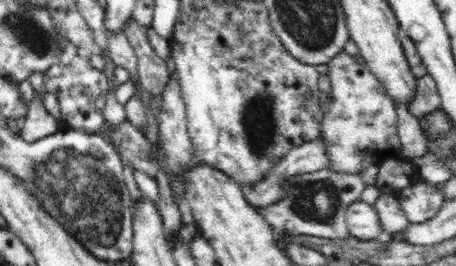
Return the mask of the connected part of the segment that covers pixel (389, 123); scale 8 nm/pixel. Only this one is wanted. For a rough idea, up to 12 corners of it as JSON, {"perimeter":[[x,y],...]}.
{"perimeter":[[359,58],[331,59],[326,168],[402,160],[394,101]]}

